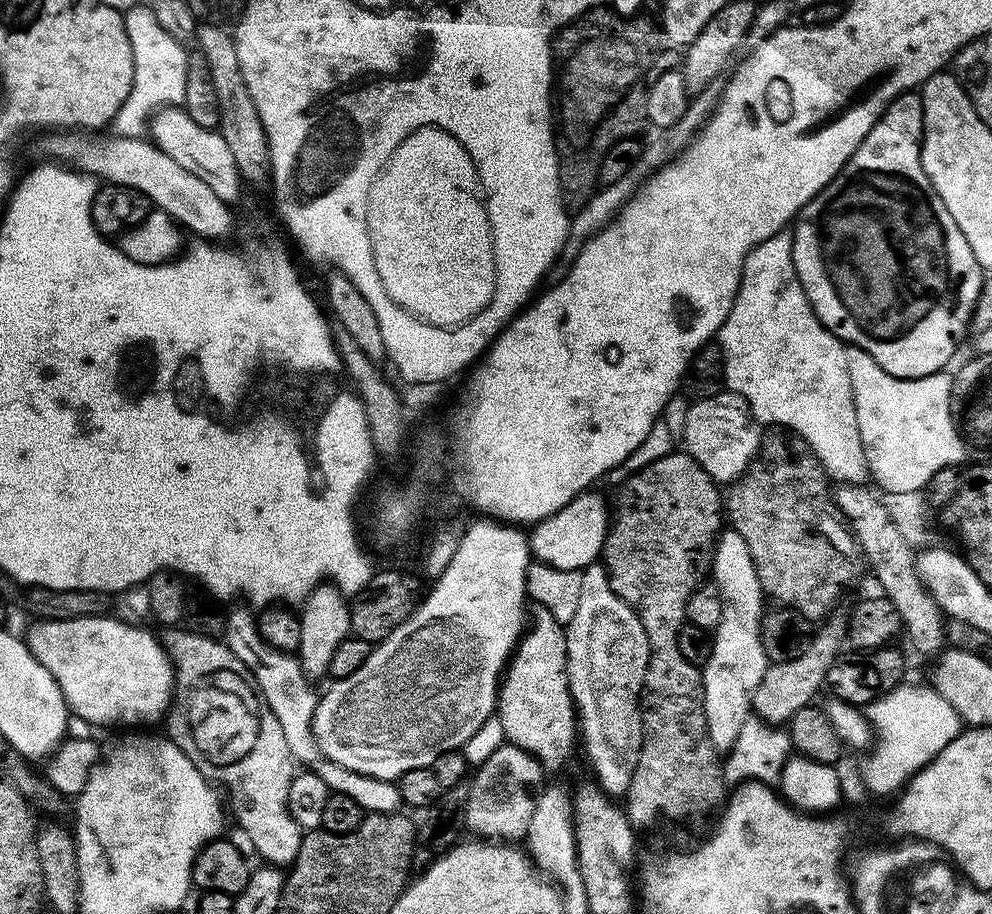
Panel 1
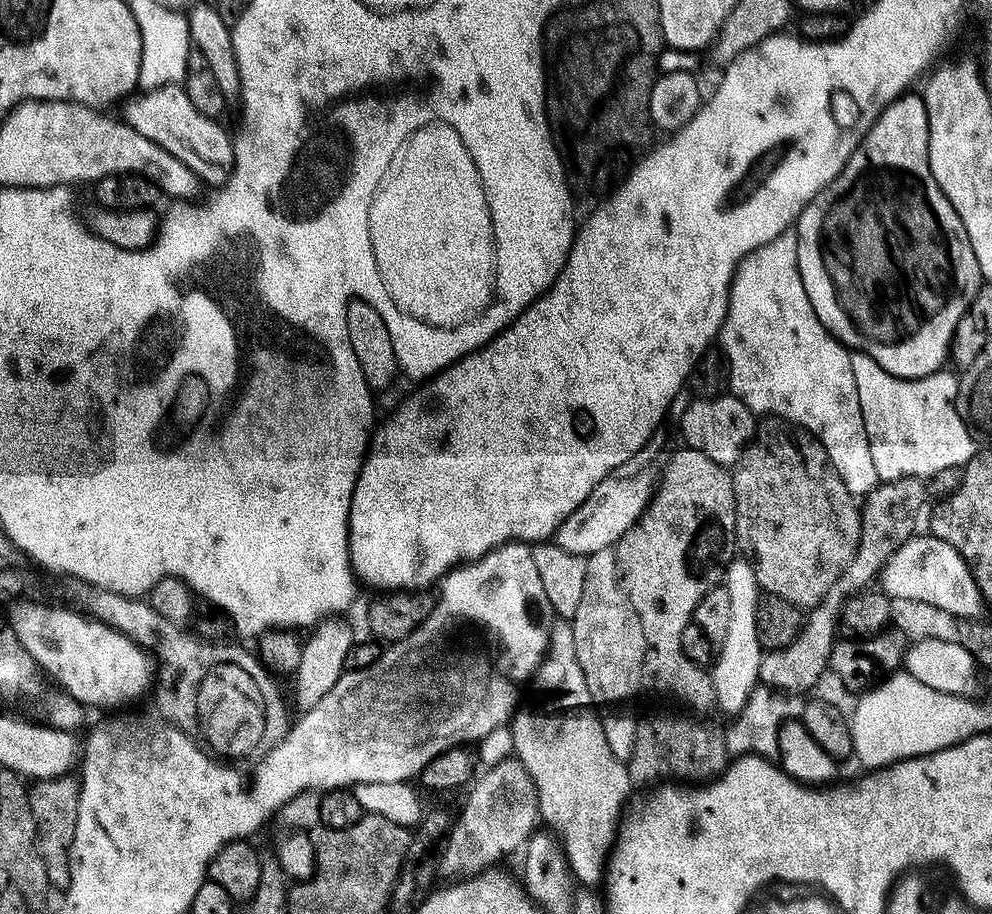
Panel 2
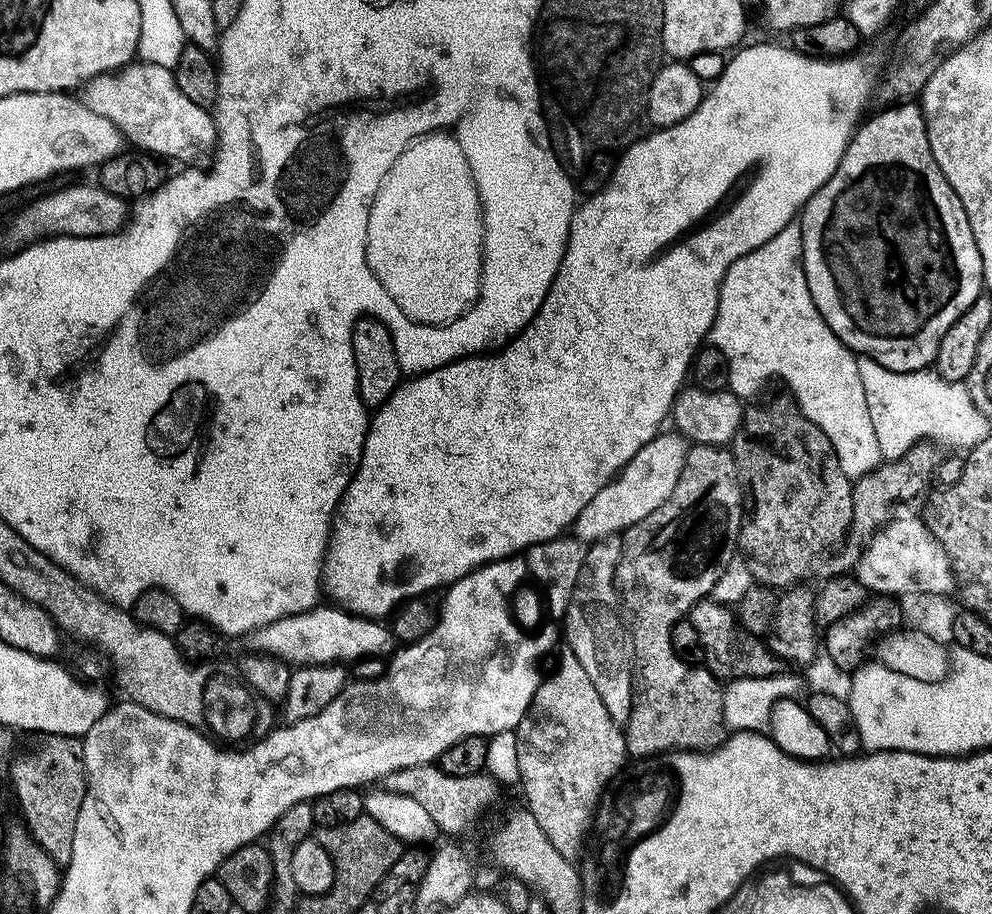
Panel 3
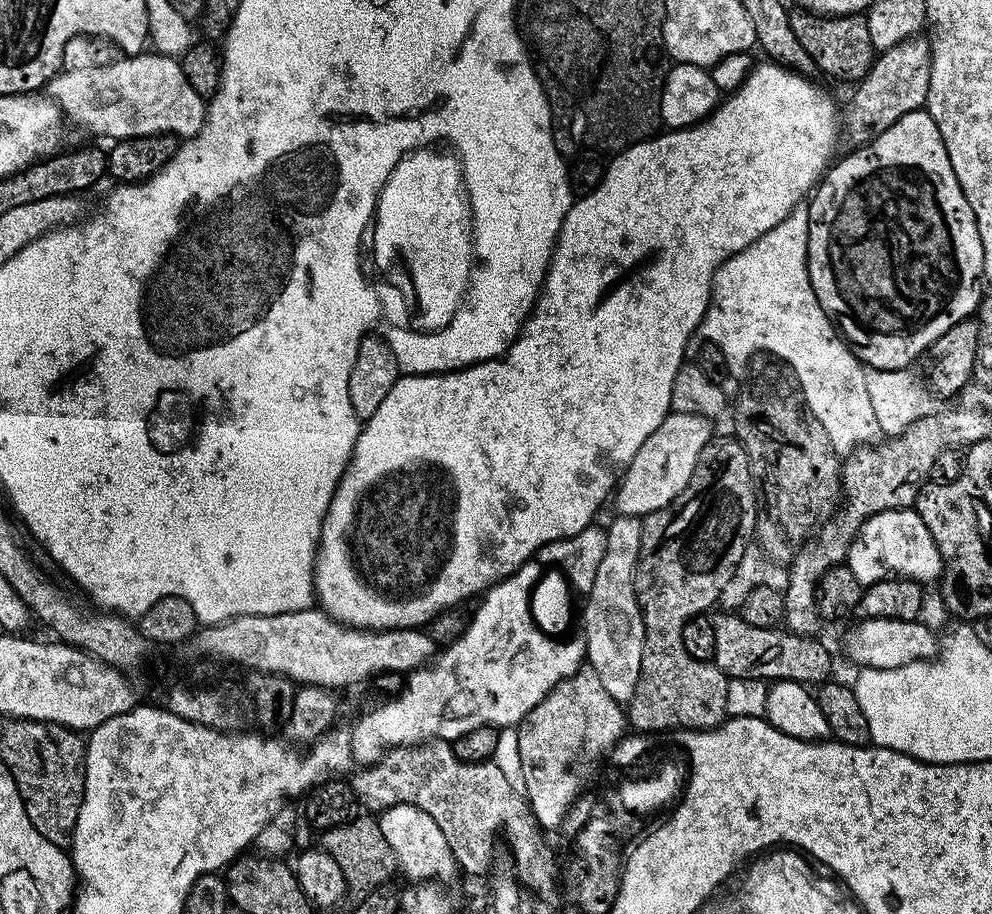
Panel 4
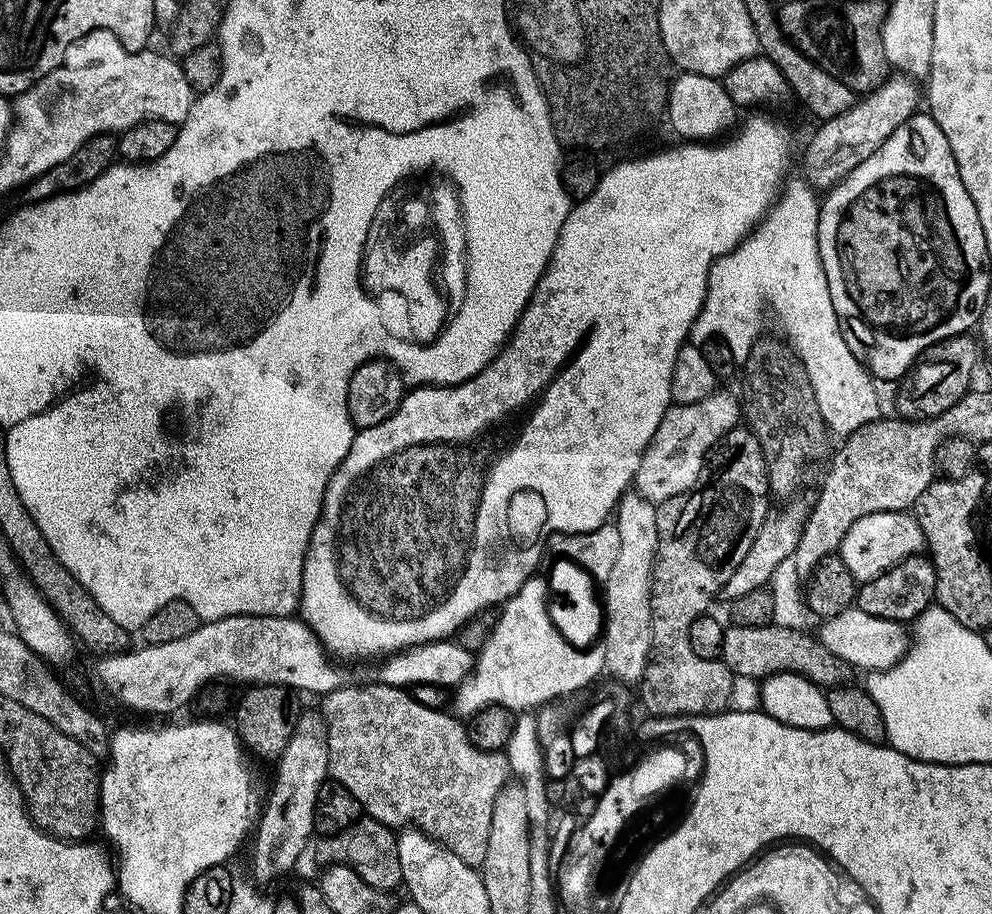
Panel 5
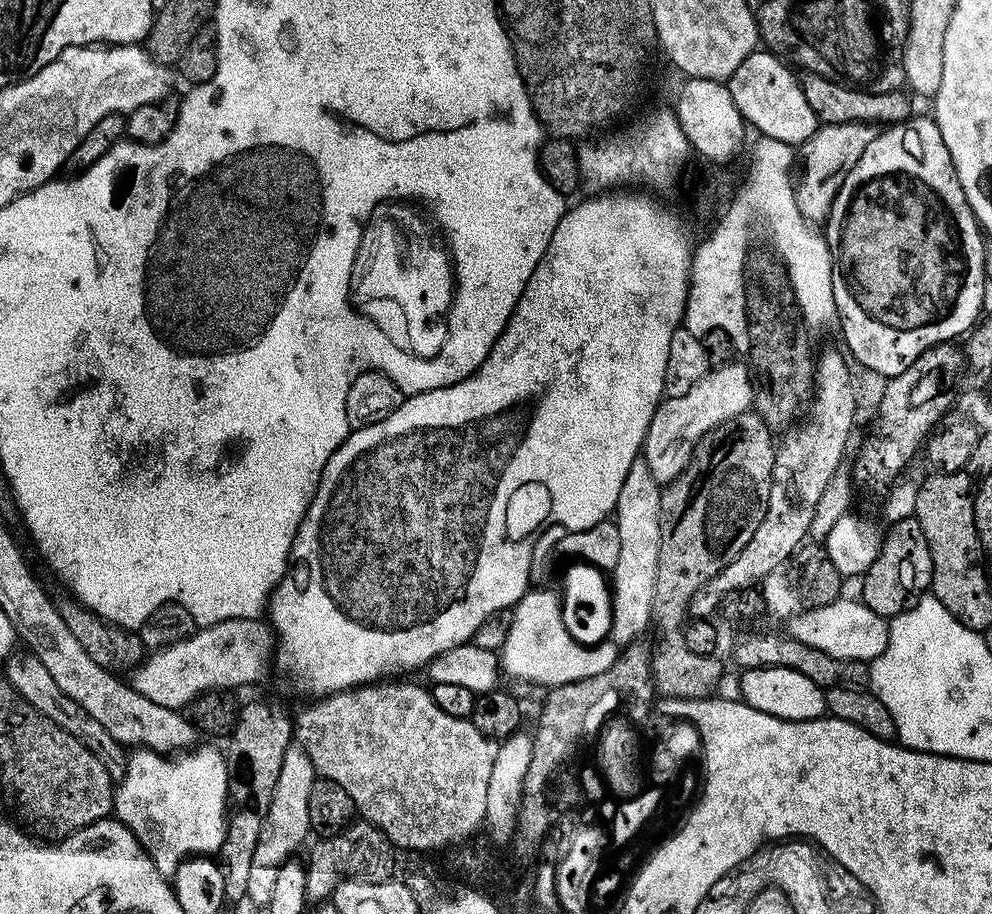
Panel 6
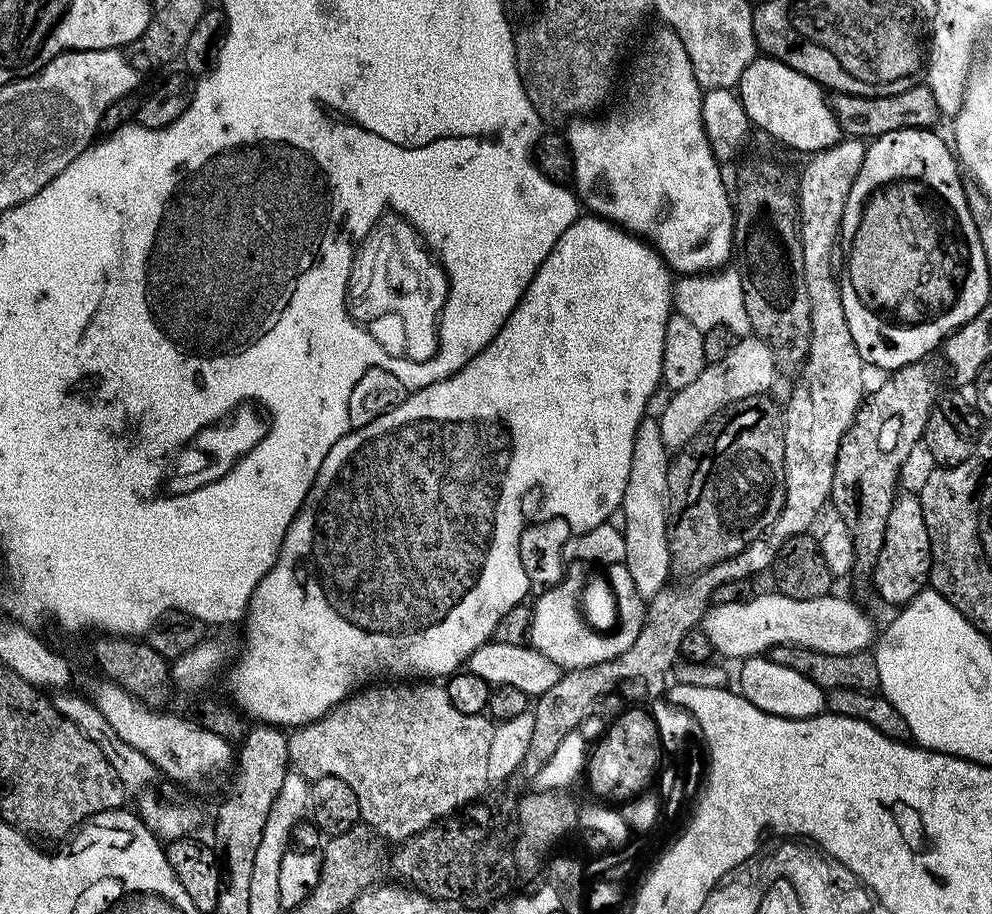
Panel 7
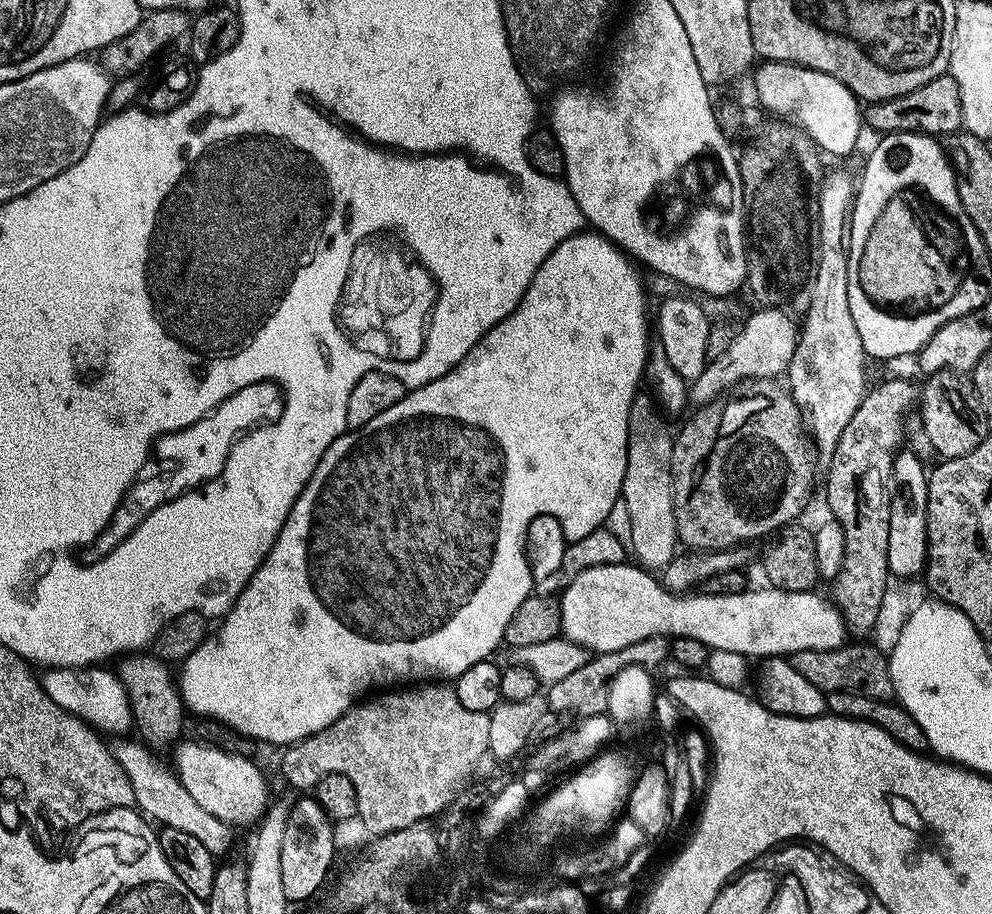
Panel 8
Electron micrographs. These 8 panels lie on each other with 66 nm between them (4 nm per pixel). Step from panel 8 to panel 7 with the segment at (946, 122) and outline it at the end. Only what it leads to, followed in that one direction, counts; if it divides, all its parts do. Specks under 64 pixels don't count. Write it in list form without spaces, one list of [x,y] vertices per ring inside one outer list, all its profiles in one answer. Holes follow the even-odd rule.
[[[922,82],[896,95],[851,96],[845,92],[837,92],[831,97],[830,105],[840,124],[841,133],[848,138],[873,140],[893,135],[902,129],[929,128],[940,117],[931,90]]]

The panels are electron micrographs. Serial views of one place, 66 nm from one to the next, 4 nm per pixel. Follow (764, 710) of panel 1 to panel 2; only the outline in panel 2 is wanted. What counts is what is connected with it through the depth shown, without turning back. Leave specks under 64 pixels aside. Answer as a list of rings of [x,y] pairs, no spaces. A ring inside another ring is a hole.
[[[914,476],[877,483],[876,487],[867,496],[863,497],[861,503],[861,537],[852,563],[853,568],[836,578],[833,585],[826,590],[826,594],[823,595],[820,603],[813,611],[814,618],[810,628],[805,627],[797,635],[792,645],[787,644],[774,648],[776,657],[790,660],[772,660],[768,657],[768,654],[761,657],[759,681],[763,685],[784,692],[806,692],[819,680],[823,672],[827,671],[829,655],[832,652],[840,628],[840,617],[847,602],[852,598],[850,596],[856,592],[854,595],[861,593],[866,584],[873,581],[864,568],[868,564],[868,528],[880,528],[880,532],[896,532],[896,528],[900,528],[900,521],[913,519],[914,512],[912,511],[923,500],[926,500],[925,481],[916,479]]]

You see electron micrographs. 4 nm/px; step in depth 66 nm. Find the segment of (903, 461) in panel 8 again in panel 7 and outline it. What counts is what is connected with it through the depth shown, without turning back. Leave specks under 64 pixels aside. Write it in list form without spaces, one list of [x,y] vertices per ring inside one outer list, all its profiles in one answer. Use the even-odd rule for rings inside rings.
[[[901,491],[897,495],[894,506],[890,510],[890,518],[886,522],[886,538],[882,542],[882,550],[878,554],[870,580],[876,583],[876,592],[888,604],[903,606],[909,604],[920,591],[929,583],[932,575],[932,547],[930,534],[926,530],[926,518],[922,514],[920,497],[915,491]]]

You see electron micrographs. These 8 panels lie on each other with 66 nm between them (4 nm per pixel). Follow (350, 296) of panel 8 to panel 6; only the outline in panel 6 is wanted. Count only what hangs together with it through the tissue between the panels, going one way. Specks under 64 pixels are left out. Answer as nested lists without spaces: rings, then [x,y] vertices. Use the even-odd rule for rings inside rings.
[[[385,202],[376,205],[372,225],[365,227],[360,234],[360,249],[352,267],[352,302],[360,312],[396,343],[404,352],[415,356],[436,356],[448,337],[448,312],[452,309],[454,291],[454,265],[450,252],[442,243],[441,237],[415,212],[408,202]]]

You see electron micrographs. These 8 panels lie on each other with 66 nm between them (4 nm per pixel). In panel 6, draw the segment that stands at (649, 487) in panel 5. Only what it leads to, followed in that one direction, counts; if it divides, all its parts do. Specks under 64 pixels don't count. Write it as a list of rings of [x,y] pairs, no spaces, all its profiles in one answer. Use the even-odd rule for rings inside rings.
[[[734,360],[731,364],[723,364],[709,369],[702,381],[698,382],[698,386],[694,386],[689,393],[667,397],[655,410],[642,449],[644,463],[652,477],[659,484],[669,484],[676,480],[688,468],[688,464],[692,460],[693,450],[702,437],[711,433],[717,426],[729,421],[730,418],[749,411],[755,402],[756,393],[754,394],[754,386],[748,378],[748,370],[738,360]]]

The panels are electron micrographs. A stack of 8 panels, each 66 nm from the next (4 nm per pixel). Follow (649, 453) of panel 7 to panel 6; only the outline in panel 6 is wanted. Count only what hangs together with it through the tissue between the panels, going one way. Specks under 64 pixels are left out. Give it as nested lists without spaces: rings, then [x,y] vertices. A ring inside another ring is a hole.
[[[644,462],[633,464],[622,490],[614,513],[618,534],[622,537],[622,551],[618,562],[610,572],[612,598],[611,639],[617,645],[628,646],[639,641],[640,636],[652,624],[652,603],[658,578],[662,530],[660,529],[660,494],[662,488],[648,471]]]

